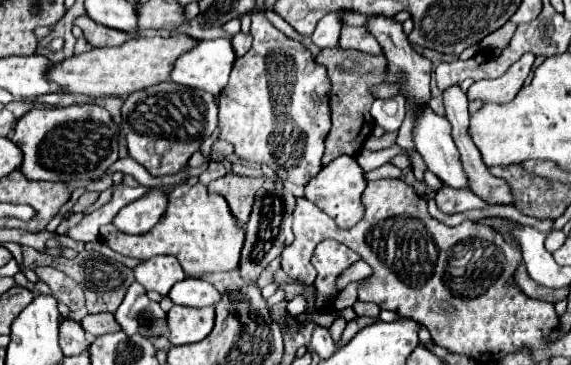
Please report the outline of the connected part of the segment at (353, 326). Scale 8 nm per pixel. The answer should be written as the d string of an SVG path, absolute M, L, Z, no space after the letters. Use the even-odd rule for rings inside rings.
M357 317L357 319L349 321L347 327L345 327L345 331L343 331L343 335L341 335L341 339L339 339L339 343L337 343L337 347L343 347L345 343L349 343L355 333L359 333L363 327L367 327L367 325L375 323L375 321L377 319L371 319L371 317Z

